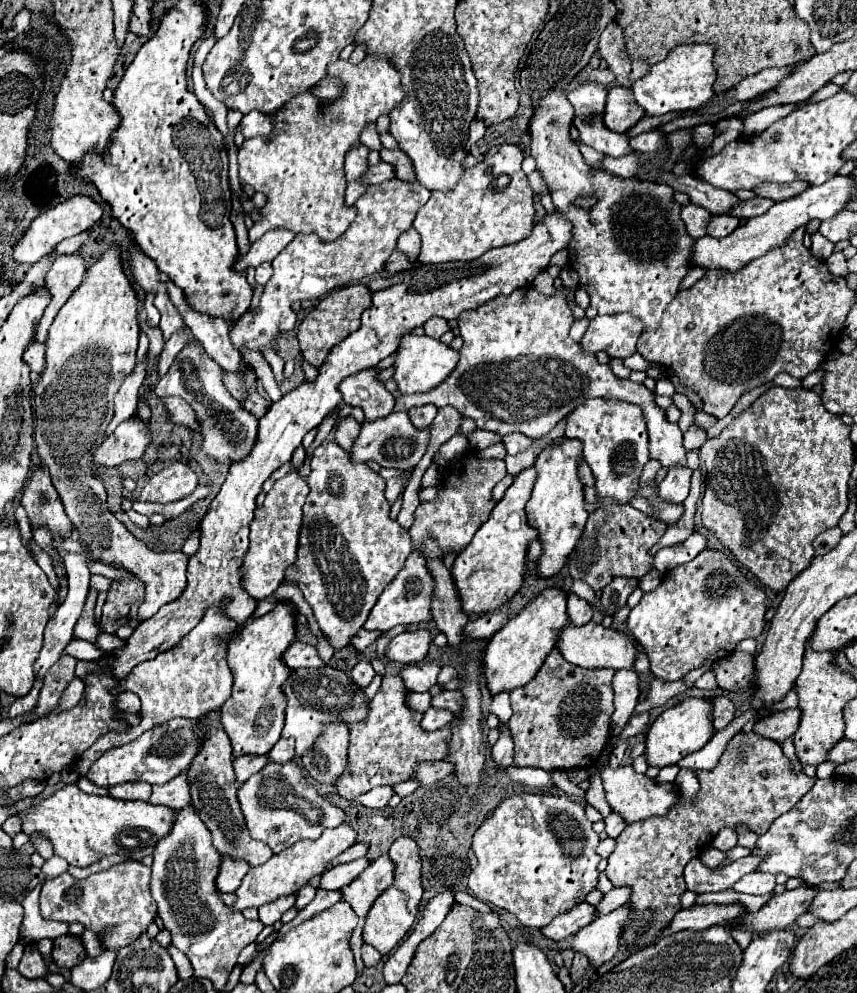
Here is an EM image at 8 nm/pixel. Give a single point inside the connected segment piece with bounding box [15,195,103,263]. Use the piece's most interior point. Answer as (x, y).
(80, 212)

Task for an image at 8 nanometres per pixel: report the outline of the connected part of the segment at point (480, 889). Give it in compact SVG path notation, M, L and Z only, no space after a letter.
M567 795L507 797L473 835L479 865L469 875L469 889L477 899L511 911L525 927L541 929L597 889L597 845L599 835L585 817L583 803Z

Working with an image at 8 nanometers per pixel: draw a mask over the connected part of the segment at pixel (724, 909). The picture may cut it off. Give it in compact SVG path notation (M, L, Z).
M733 903L733 905L693 905L689 909L681 909L673 921L661 929L661 937L665 935L673 935L685 929L693 929L693 931L701 931L707 929L709 925L725 925L727 921L735 919L741 913L743 905L741 903Z

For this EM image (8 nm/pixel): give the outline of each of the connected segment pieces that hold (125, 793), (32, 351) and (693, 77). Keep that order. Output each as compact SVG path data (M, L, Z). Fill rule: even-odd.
M125 783L125 785L113 785L109 787L109 795L115 799L139 799L139 801L149 801L151 785L149 783Z
M33 343L33 345L29 345L23 355L25 355L31 371L39 375L43 371L43 367L45 367L45 343Z
M679 45L673 51L669 51L667 59L661 63L655 63L645 77L635 81L631 87L635 101L645 109L647 115L665 115L669 111L681 111L681 109L699 109L707 105L715 93L715 69L713 69L713 45Z

